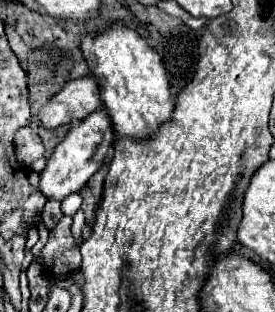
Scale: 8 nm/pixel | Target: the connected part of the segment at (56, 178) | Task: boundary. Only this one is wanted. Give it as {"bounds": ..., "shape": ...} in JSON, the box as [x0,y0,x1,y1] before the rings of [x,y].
{"bounds":[40,109,114,201],"shape":[[[106,109],[90,113],[86,119],[82,119],[76,127],[72,127],[68,131],[68,135],[56,145],[46,167],[40,171],[42,195],[48,199],[62,201],[70,193],[78,193],[80,189],[84,189],[88,179],[100,169],[112,143],[114,143],[114,129],[112,129],[112,121],[110,121]]]}

